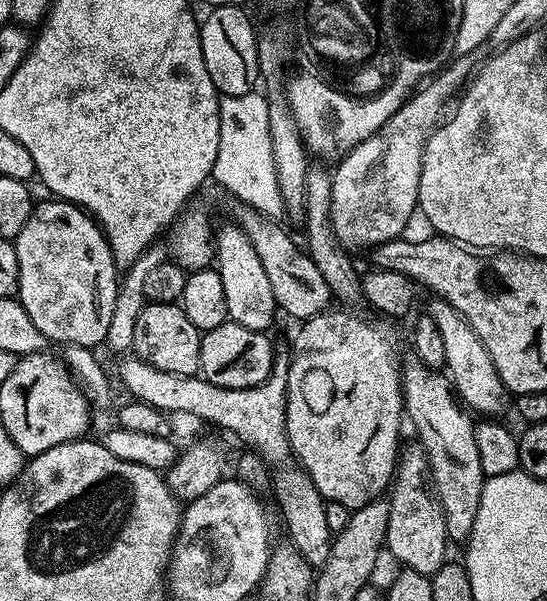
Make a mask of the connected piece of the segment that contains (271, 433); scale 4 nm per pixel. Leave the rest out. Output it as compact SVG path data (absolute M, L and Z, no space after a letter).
M287 341L274 343L271 374L259 386L250 388L224 388L207 382L200 375L180 376L155 370L145 360L130 358L121 364L121 378L128 394L134 400L155 406L166 414L186 412L211 424L226 428L233 436L245 443L248 451L254 452L268 465L271 472L271 495L277 499L281 520L285 523L288 543L312 566L327 562L327 554L333 545L327 526L326 500L319 494L313 479L300 463L295 462L293 447L287 434L287 378L290 377L292 345Z

